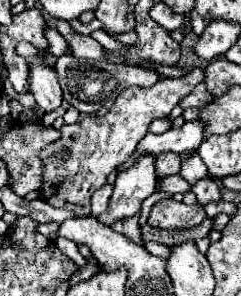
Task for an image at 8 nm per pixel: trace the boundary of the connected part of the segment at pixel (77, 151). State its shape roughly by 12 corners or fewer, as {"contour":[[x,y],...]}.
{"contour":[[203,70],[159,78],[87,114],[39,152],[39,198],[89,216],[93,192]]}

